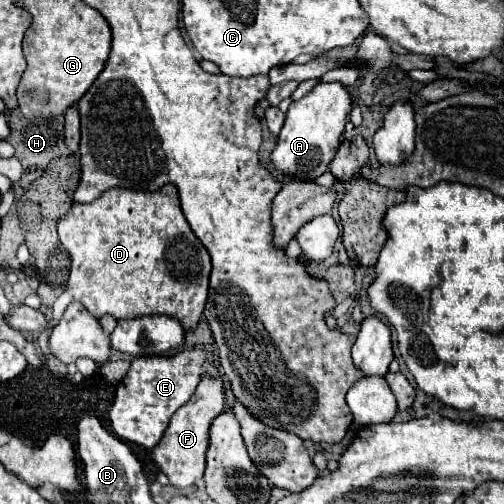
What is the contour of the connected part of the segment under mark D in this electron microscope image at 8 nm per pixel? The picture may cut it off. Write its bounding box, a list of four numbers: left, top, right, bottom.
[38,183,210,378]

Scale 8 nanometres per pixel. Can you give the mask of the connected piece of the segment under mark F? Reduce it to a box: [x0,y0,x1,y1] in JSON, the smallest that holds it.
[152,377,224,489]

